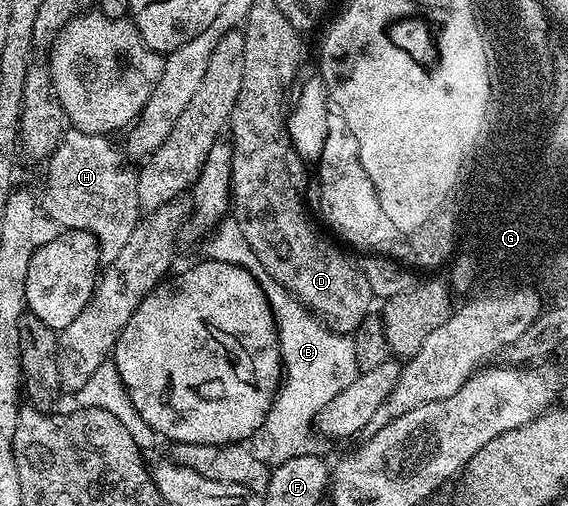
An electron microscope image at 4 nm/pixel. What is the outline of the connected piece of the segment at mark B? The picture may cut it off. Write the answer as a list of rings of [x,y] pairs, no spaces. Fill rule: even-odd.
[[[266,275],[261,282],[278,325],[283,371],[278,392],[266,416],[264,433],[270,436],[275,462],[308,457],[317,450],[314,448],[319,438],[312,426],[318,420],[318,413],[324,411],[324,407],[328,407],[328,403],[332,403],[332,399],[336,399],[336,395],[340,395],[340,391],[358,377],[356,350],[352,348],[354,339],[345,333],[334,332],[276,279]]]

